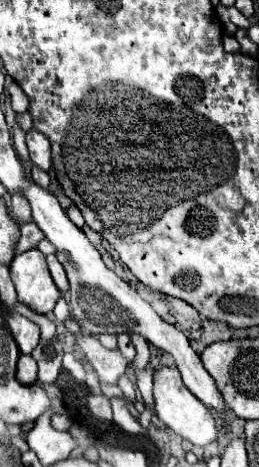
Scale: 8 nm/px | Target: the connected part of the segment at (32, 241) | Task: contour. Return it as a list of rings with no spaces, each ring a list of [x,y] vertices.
[[[26,223],[22,225],[22,237],[16,245],[16,253],[24,253],[28,249],[34,249],[38,245],[38,241],[44,239],[44,233],[38,229],[36,223]]]

